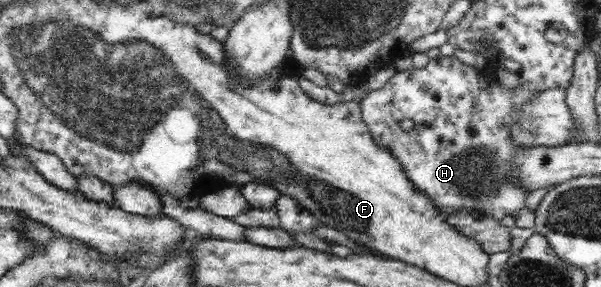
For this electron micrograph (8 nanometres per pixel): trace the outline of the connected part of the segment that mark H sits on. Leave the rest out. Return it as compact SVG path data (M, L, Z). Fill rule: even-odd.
M440 55L438 57L438 59L429 59L428 65L426 65L426 67L424 67L424 69L412 68L412 69L406 69L406 70L396 72L394 74L394 77L391 79L391 81L388 84L386 84L384 87L381 87L378 91L373 91L372 93L369 93L363 99L363 116L364 116L364 121L368 124L368 127L370 128L370 131L372 132L372 135L374 136L374 139L382 147L387 147L392 152L392 155L395 155L396 157L398 157L398 159L400 159L400 161L402 162L402 165L405 167L405 170L408 172L410 179L412 179L412 181L424 193L426 193L426 195L429 195L437 203L437 205L439 205L440 208L442 208L443 206L455 206L457 209L463 209L464 211L470 211L470 209L473 209L475 207L475 209L477 209L478 211L480 211L480 209L481 209L482 211L485 211L486 213L489 213L490 215L496 216L496 219L502 219L505 215L508 215L508 214L510 214L512 216L518 215L518 211L520 211L520 209L522 209L522 207L525 206L524 201L525 201L525 198L527 197L527 193L524 192L524 190L520 190L520 188L512 188L512 186L508 186L508 184L506 184L506 179L508 179L508 159L510 159L510 153L512 153L512 151L514 151L514 149L516 148L516 147L512 146L512 144L510 144L510 142L508 142L508 128L506 128L506 119L510 115L510 109L512 109L512 107L514 107L514 105L516 105L516 103L522 103L522 101L526 101L526 99L528 99L528 97L531 94L536 94L536 93L529 92L528 90L522 88L520 85L515 87L513 90L509 90L506 88L502 88L502 86L500 86L499 83L494 84L492 81L488 81L488 77L480 77L480 79L478 79L478 71L476 71L476 69L474 69L474 67L467 66L463 62L460 62L460 60L457 60L454 56L443 57ZM404 118L410 118L415 123L415 127L410 133L405 133L400 129L400 121L402 121L402 119L404 119Z

